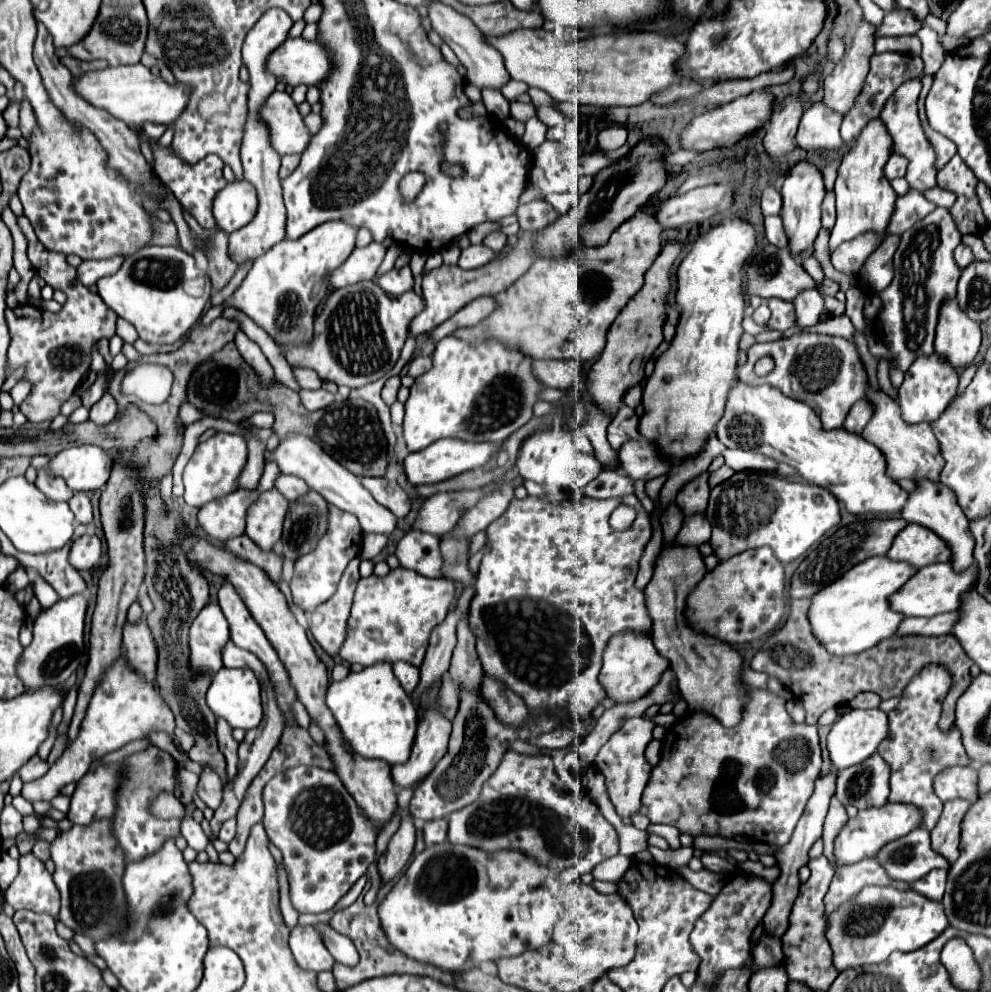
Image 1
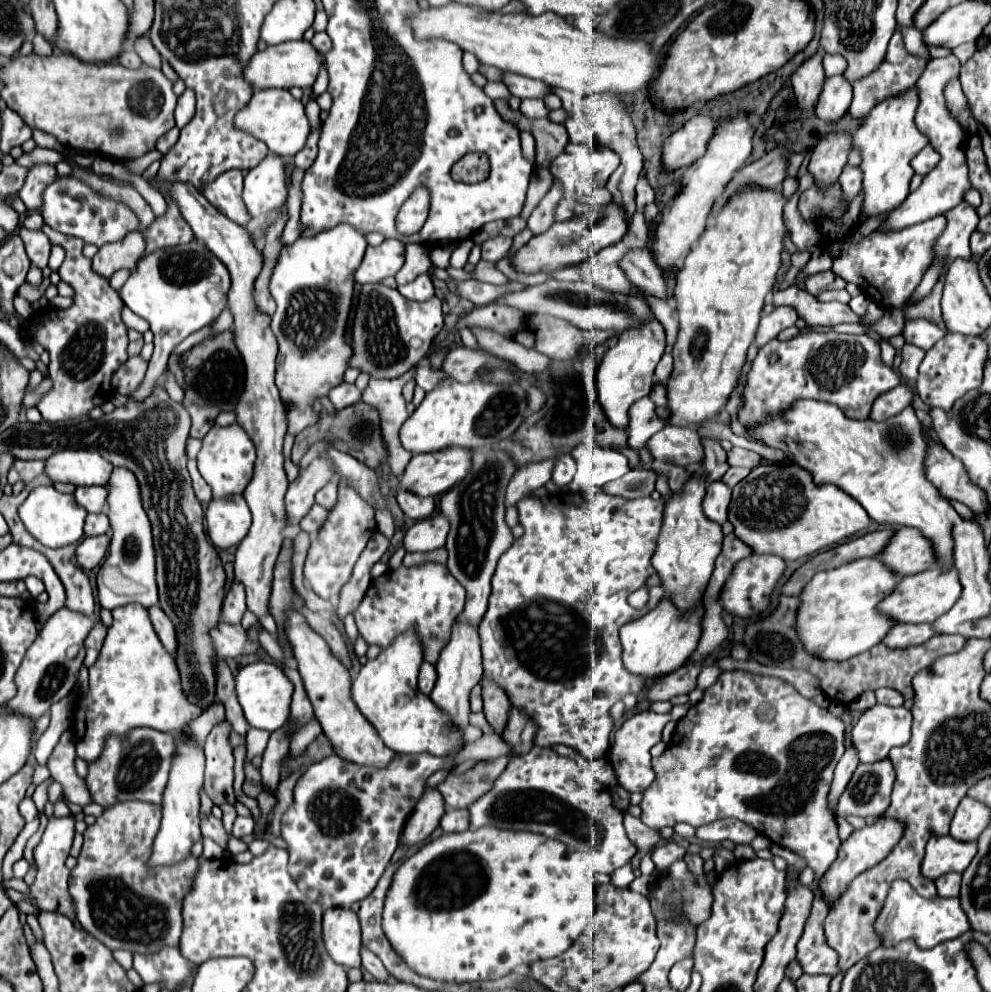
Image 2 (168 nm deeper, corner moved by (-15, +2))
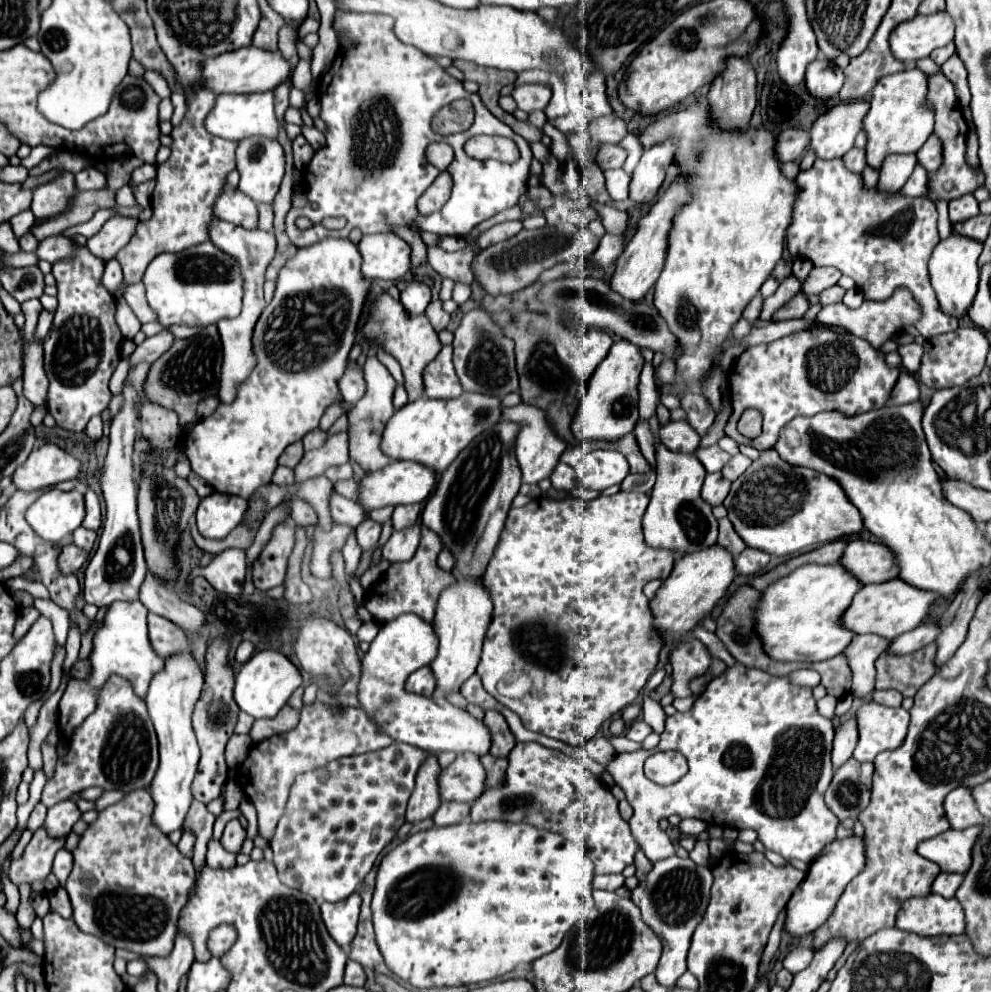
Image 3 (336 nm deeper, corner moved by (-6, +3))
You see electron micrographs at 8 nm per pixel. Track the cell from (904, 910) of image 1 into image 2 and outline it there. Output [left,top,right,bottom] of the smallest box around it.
[876,881,970,949]

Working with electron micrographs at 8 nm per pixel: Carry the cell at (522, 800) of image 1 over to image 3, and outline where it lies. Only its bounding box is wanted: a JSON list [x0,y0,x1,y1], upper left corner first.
[469,742,639,874]

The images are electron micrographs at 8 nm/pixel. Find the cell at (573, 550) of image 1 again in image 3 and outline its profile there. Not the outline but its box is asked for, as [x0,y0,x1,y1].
[477,492,675,746]

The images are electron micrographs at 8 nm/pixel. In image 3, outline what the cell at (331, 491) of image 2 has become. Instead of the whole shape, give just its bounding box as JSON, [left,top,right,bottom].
[329,490,365,528]

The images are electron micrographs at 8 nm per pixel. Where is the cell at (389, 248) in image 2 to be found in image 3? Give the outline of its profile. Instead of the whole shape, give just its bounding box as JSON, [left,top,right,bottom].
[357,234,411,280]

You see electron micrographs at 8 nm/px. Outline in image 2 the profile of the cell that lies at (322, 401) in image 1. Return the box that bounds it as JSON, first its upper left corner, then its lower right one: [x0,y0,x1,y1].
[328,383,362,409]

